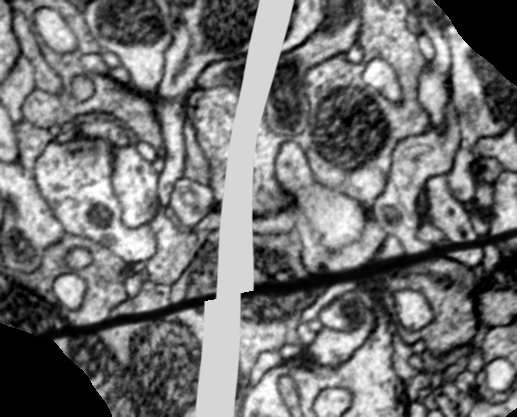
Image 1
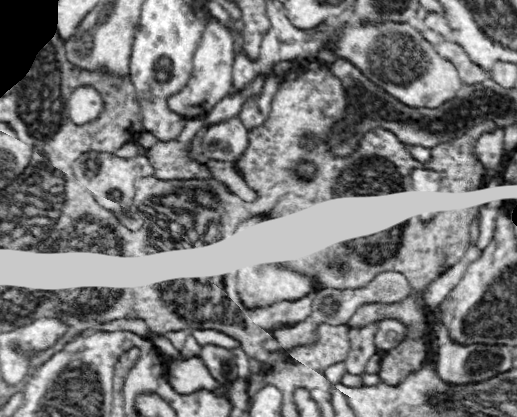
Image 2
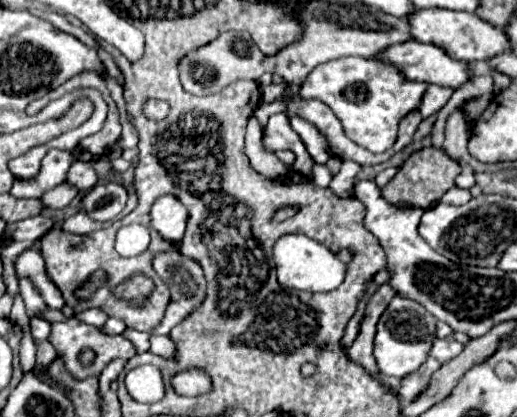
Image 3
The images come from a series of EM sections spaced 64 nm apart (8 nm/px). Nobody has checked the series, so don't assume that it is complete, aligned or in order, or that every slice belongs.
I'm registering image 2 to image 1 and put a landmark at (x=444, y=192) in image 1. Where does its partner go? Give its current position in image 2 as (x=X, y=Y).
(x=379, y=328)

